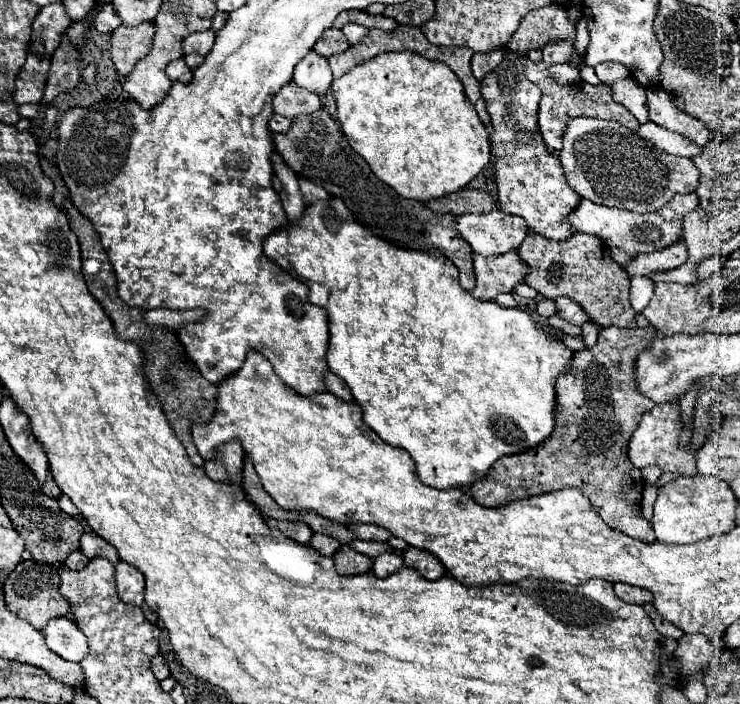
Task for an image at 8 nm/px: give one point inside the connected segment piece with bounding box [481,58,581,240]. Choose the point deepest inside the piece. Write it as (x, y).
(530, 182)

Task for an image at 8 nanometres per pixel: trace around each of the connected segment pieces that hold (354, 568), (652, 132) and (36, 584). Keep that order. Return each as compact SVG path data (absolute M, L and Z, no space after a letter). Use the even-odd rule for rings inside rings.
M341 546L337 550L337 554L333 556L335 560L335 568L339 574L343 576L351 576L351 574L365 574L365 572L371 572L373 568L373 560L357 550L353 550L351 546Z
M647 122L643 126L639 126L637 134L649 142L653 142L657 148L675 154L675 156L683 156L683 158L695 158L697 154L701 154L701 146L697 146L695 142L687 140L681 134L675 134L671 130L665 130L653 122Z
M27 560L27 562L17 564L17 568L9 574L9 578L5 582L7 608L11 612L15 612L19 618L27 620L33 628L43 630L51 618L65 616L69 606L71 606L69 600L65 600L59 594L59 582L61 582L59 572L51 564L37 564L35 560Z

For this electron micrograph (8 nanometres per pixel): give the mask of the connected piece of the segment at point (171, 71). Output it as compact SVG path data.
M179 58L179 60L173 60L169 66L167 66L167 76L175 82L183 82L183 84L189 84L191 82L191 78L193 78L193 72L189 70L189 66L185 64L185 60L183 58Z

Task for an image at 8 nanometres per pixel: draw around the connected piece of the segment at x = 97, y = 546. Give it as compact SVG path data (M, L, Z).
M83 534L83 536L81 536L81 546L79 546L79 550L81 550L89 560L101 556L101 558L111 560L113 564L119 562L117 550L115 550L111 544L107 544L103 538L97 538L95 534Z

